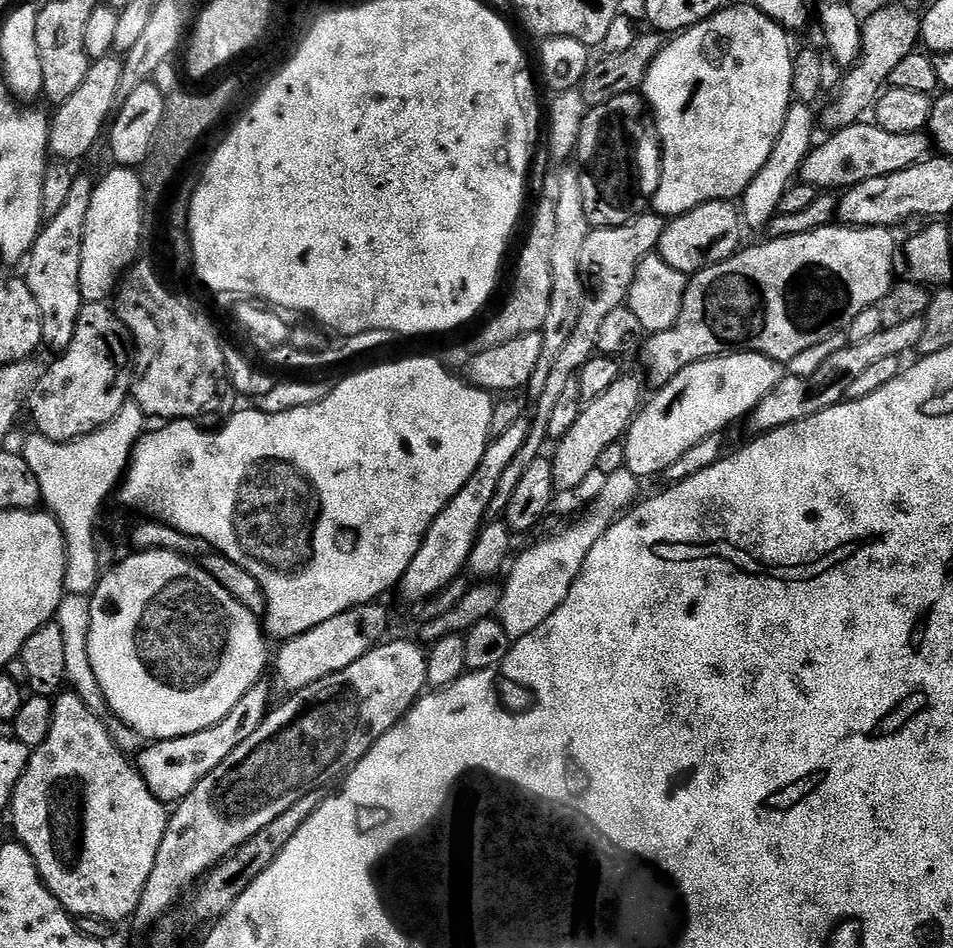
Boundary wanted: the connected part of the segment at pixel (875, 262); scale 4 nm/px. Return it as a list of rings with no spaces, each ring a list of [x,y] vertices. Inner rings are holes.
[[[888,226],[836,227],[815,228],[806,234],[765,239],[765,244],[745,247],[726,262],[710,266],[691,277],[682,298],[678,322],[674,322],[670,330],[653,332],[643,341],[644,364],[648,367],[648,380],[653,389],[665,388],[679,372],[694,362],[726,356],[737,350],[757,352],[777,362],[796,360],[807,348],[850,327],[863,312],[871,308],[873,311],[879,306],[897,279],[898,240],[896,244],[892,237],[893,229]]]

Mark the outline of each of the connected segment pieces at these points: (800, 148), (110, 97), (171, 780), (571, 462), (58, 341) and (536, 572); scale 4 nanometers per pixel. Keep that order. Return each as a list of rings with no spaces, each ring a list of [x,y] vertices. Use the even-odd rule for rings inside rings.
[[[794,102],[788,107],[786,122],[782,126],[782,134],[778,134],[778,142],[774,142],[774,150],[770,150],[770,158],[766,158],[766,166],[754,174],[750,186],[746,186],[742,197],[742,220],[752,228],[767,229],[768,224],[780,211],[782,194],[797,179],[804,159],[811,154],[818,128],[818,116],[807,104]]]
[[[116,54],[91,61],[82,86],[78,86],[78,91],[55,109],[56,116],[54,112],[48,132],[48,151],[57,161],[77,162],[76,160],[82,159],[99,140],[101,143],[121,99],[123,66],[123,59]]]
[[[261,682],[252,687],[238,706],[234,706],[234,710],[222,718],[222,722],[189,736],[149,743],[140,753],[138,767],[142,778],[165,806],[175,806],[185,800],[190,790],[194,790],[194,786],[198,786],[198,782],[210,774],[210,770],[222,766],[222,762],[226,762],[226,758],[230,758],[230,754],[234,754],[234,750],[238,750],[238,746],[242,746],[242,742],[246,742],[254,730],[258,730],[270,711],[266,684]]]
[[[621,374],[616,379],[614,386],[610,386],[610,390],[606,390],[606,394],[594,398],[594,402],[584,404],[578,414],[578,422],[574,422],[574,426],[566,434],[566,438],[562,438],[555,445],[556,453],[551,453],[552,469],[554,470],[554,486],[557,493],[572,492],[575,488],[580,488],[588,480],[588,475],[593,475],[598,466],[598,458],[602,454],[602,450],[606,450],[606,446],[621,443],[625,439],[626,433],[632,427],[633,419],[642,407],[642,399],[640,400],[640,384],[634,377],[628,374]]]
[[[83,174],[77,175],[74,186],[70,190],[70,198],[66,198],[62,210],[58,210],[58,214],[52,216],[40,229],[38,238],[26,257],[28,269],[22,272],[22,278],[30,286],[34,298],[38,298],[38,310],[42,310],[43,347],[49,348],[52,354],[66,351],[74,342],[74,330],[78,330],[78,314],[86,303],[82,298],[82,290],[80,289],[80,267],[82,266],[82,242],[86,234],[86,214],[90,210],[93,187],[93,177],[83,176]]]
[[[629,468],[614,470],[614,474],[603,477],[602,483],[604,485],[592,504],[592,513],[585,520],[570,525],[565,532],[549,540],[540,541],[534,548],[511,561],[507,569],[508,581],[503,581],[500,589],[500,605],[496,616],[502,630],[506,630],[513,642],[526,638],[526,634],[534,634],[534,630],[538,630],[538,626],[542,626],[542,622],[546,622],[546,618],[550,618],[550,614],[554,614],[554,610],[566,602],[566,594],[570,594],[570,586],[574,586],[586,562],[586,554],[594,550],[598,538],[602,538],[608,527],[615,524],[621,514],[629,511],[641,495],[641,477],[635,476]]]

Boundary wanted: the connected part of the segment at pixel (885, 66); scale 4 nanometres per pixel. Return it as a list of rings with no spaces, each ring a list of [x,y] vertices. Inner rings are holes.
[[[888,4],[877,12],[872,12],[862,24],[861,54],[859,60],[843,73],[842,79],[835,89],[832,101],[822,112],[822,124],[828,130],[839,130],[857,123],[864,111],[875,105],[876,97],[884,91],[890,73],[910,53],[917,51],[920,40],[921,17],[916,16],[904,4]]]

